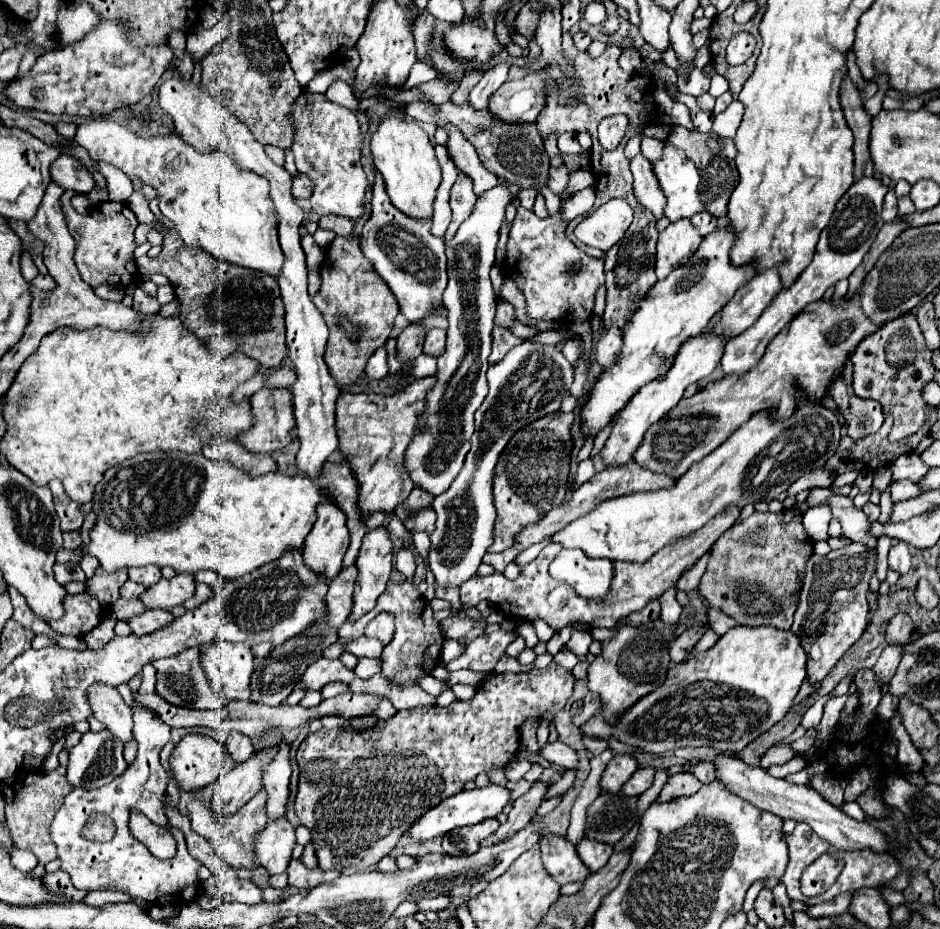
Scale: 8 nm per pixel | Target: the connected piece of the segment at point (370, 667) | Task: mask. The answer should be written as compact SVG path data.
M358 658L358 664L356 664L354 672L356 672L358 678L370 678L370 676L374 676L374 674L380 672L380 660Z

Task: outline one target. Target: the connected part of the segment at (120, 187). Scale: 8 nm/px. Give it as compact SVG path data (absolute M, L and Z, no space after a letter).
M96 162L96 168L98 168L98 172L100 172L100 174L106 178L106 182L108 182L110 200L126 202L126 200L132 196L132 192L134 192L132 182L130 182L130 178L128 178L122 170L110 166L108 162Z

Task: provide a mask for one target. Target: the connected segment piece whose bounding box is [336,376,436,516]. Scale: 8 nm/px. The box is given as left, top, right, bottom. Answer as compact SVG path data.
M436 376L414 380L404 392L394 396L384 394L352 394L346 392L338 398L338 450L346 462L354 468L358 482L362 484L362 512L368 516L374 510L392 512L406 500L414 482L406 468L406 450L416 434L418 420L426 410L426 396L434 388Z

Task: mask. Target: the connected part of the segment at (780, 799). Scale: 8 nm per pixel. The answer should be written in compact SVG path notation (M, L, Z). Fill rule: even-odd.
M718 754L712 760L712 766L716 770L716 780L724 784L730 792L738 794L740 798L748 800L750 804L770 810L780 818L794 818L798 822L806 822L812 826L812 830L830 842L836 850L858 850L858 848L870 848L874 852L890 852L888 838L874 828L870 822L858 822L842 812L842 808L832 806L828 800L824 800L814 788L810 786L796 786L788 784L786 780L778 780L768 776L768 772L760 766L750 766L744 760L728 754Z

